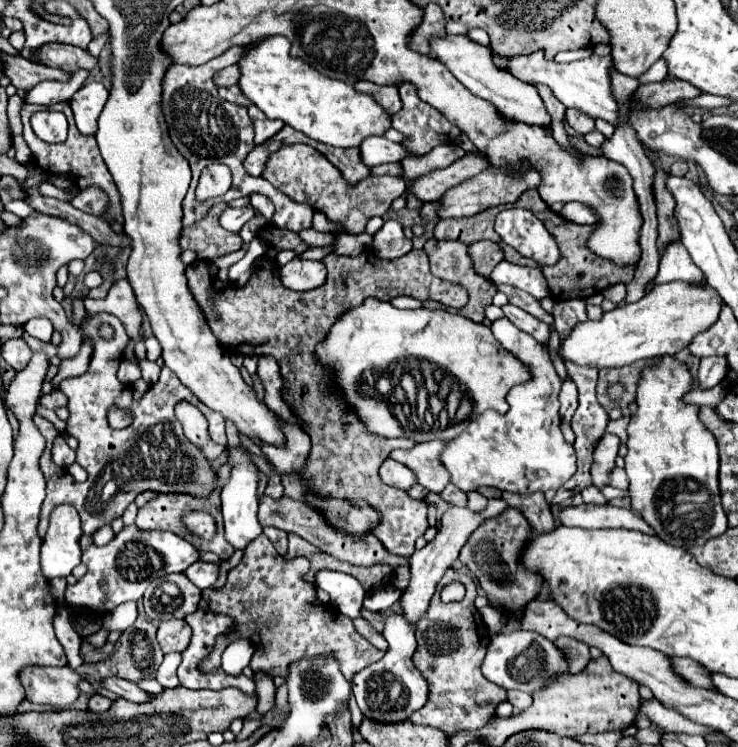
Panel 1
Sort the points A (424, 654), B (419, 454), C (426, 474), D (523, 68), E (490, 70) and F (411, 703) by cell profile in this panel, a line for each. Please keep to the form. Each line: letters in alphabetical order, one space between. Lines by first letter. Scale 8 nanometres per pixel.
A
B C
D
E
F

